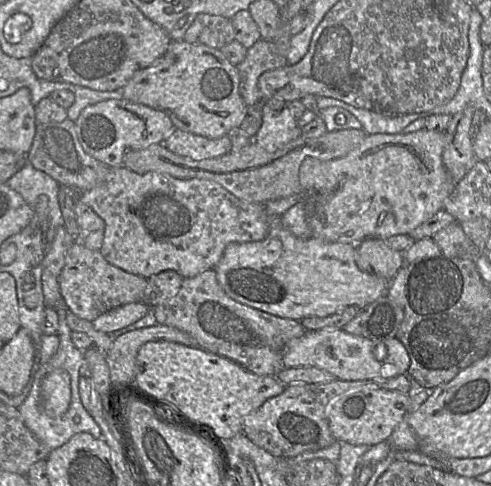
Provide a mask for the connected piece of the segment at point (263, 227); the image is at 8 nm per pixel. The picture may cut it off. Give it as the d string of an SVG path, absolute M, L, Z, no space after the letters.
M123 166L111 167L107 181L79 192L79 200L104 220L104 238L99 251L107 262L145 278L174 271L186 279L214 269L229 244L265 239L272 220L264 204L238 199L211 180L180 179L159 172L137 173Z

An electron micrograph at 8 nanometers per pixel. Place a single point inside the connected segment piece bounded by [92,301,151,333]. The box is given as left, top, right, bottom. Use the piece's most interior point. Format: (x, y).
(118, 318)

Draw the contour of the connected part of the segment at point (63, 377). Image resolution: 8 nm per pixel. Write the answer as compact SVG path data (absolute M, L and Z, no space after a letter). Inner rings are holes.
M64 369L50 372L42 385L42 404L46 415L52 419L61 419L71 403L71 378Z

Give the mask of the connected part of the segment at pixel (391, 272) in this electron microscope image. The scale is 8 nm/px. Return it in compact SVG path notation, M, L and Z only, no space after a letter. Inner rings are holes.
M367 238L355 246L360 270L390 281L405 264L403 253L390 248L385 239Z

